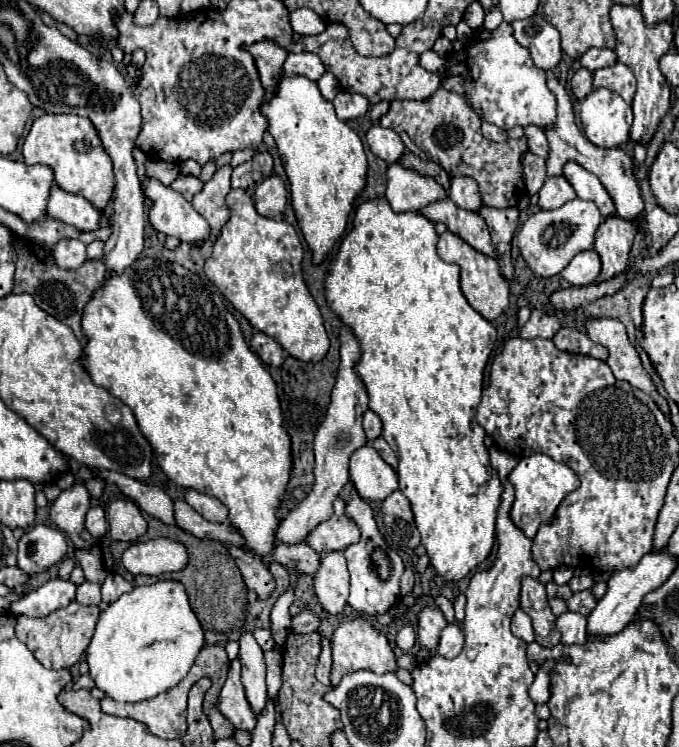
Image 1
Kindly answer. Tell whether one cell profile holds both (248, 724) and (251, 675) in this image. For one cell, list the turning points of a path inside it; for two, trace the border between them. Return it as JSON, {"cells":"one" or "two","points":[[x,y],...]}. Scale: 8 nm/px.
{"cells":"two","points":[[238,658],[241,661],[241,682],[244,686],[246,699],[252,711],[254,711],[254,715],[258,717]]}

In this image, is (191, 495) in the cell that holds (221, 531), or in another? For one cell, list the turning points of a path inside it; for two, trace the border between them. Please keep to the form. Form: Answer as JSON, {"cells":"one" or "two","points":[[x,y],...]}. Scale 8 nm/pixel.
{"cells":"two","points":[[183,498],[206,521],[216,523],[229,522]]}

